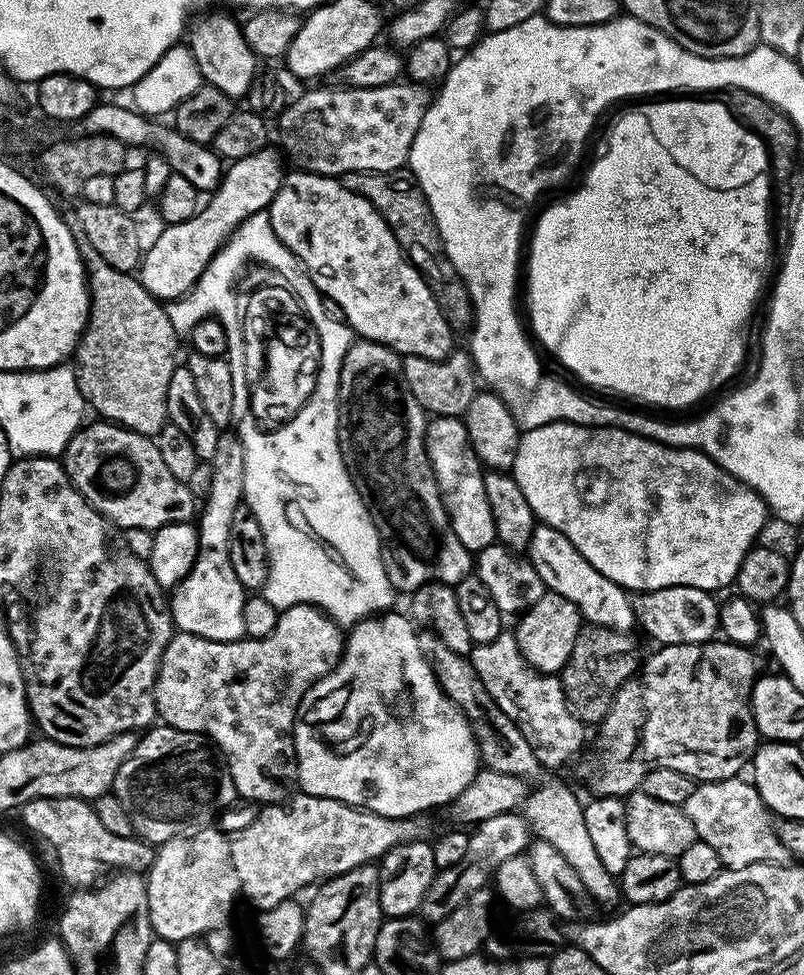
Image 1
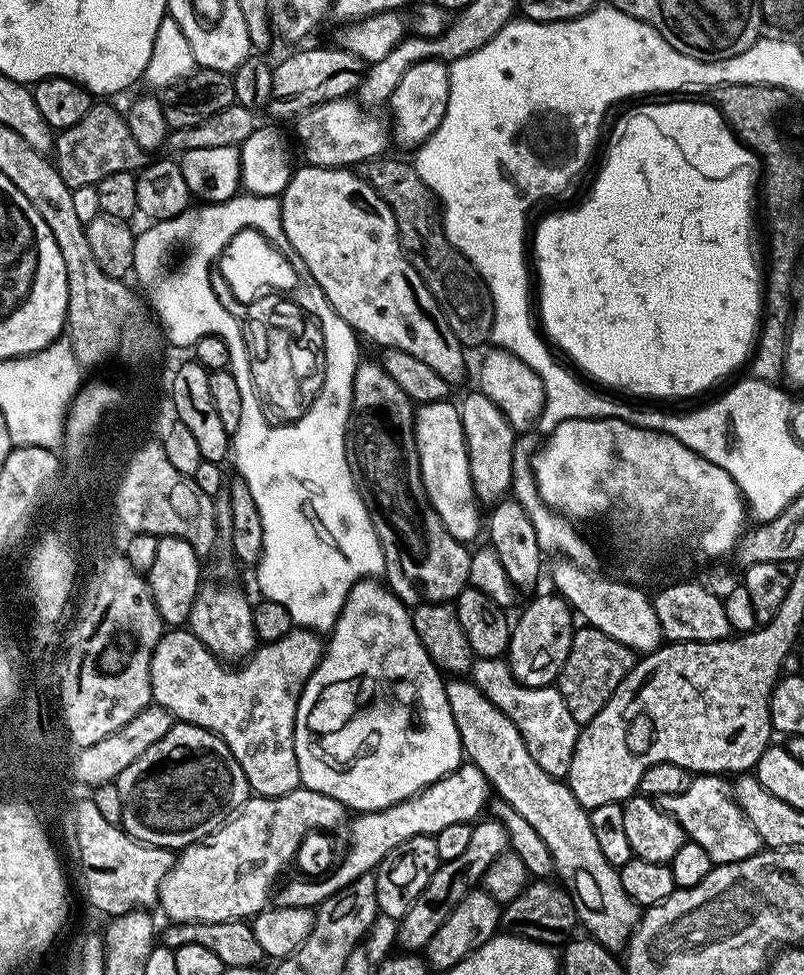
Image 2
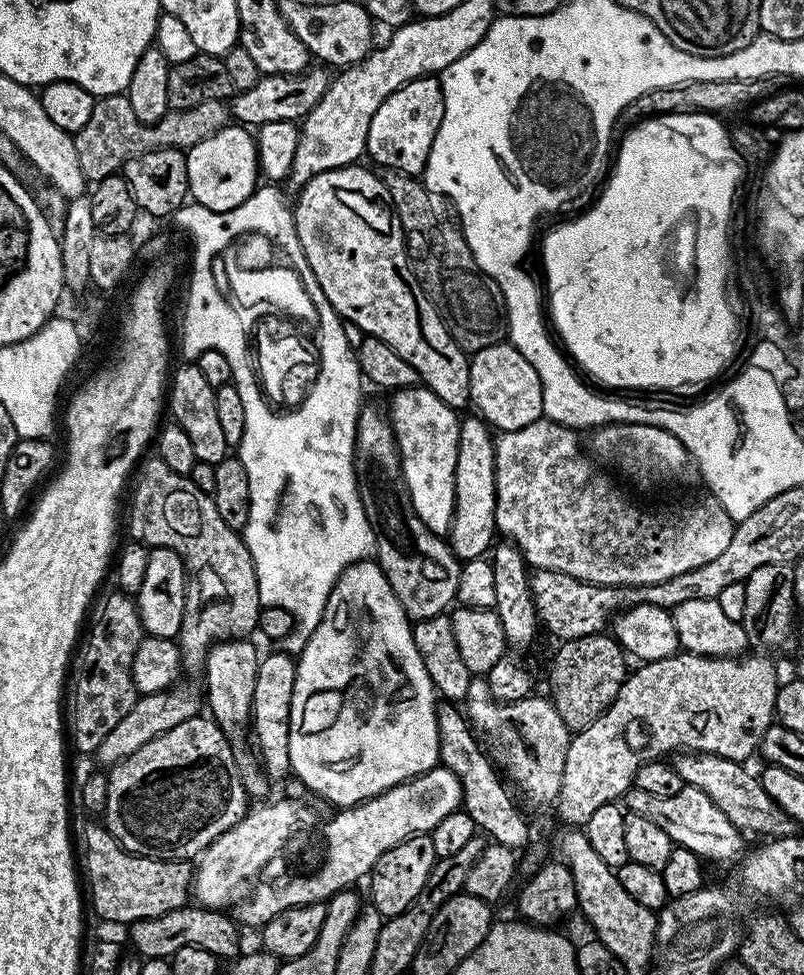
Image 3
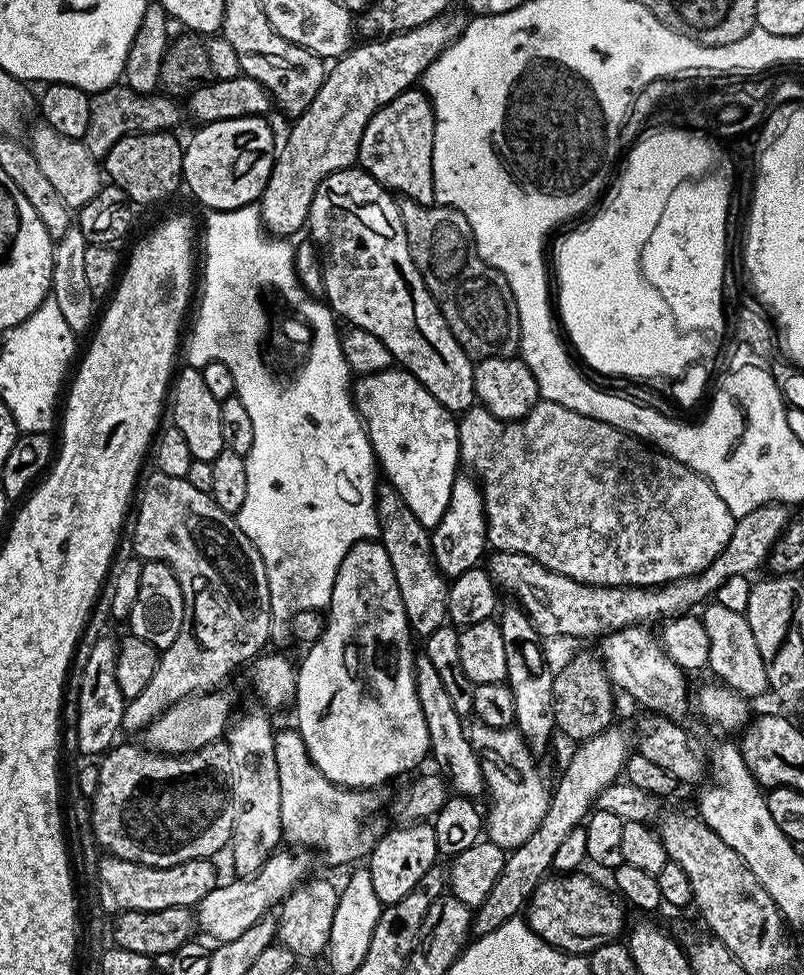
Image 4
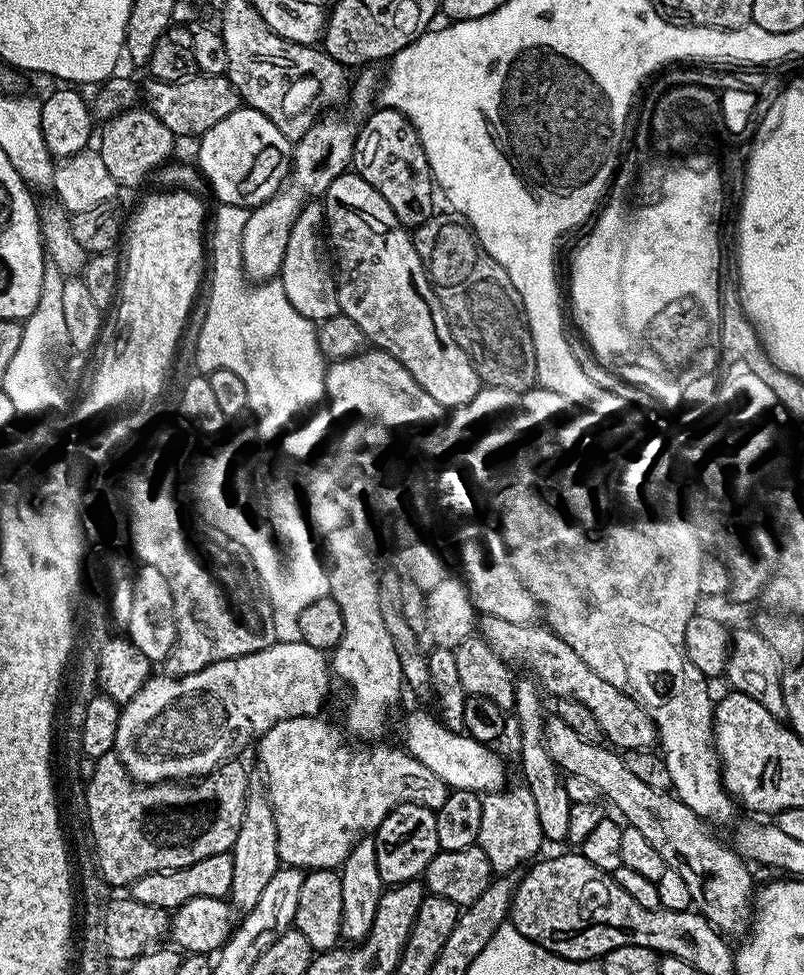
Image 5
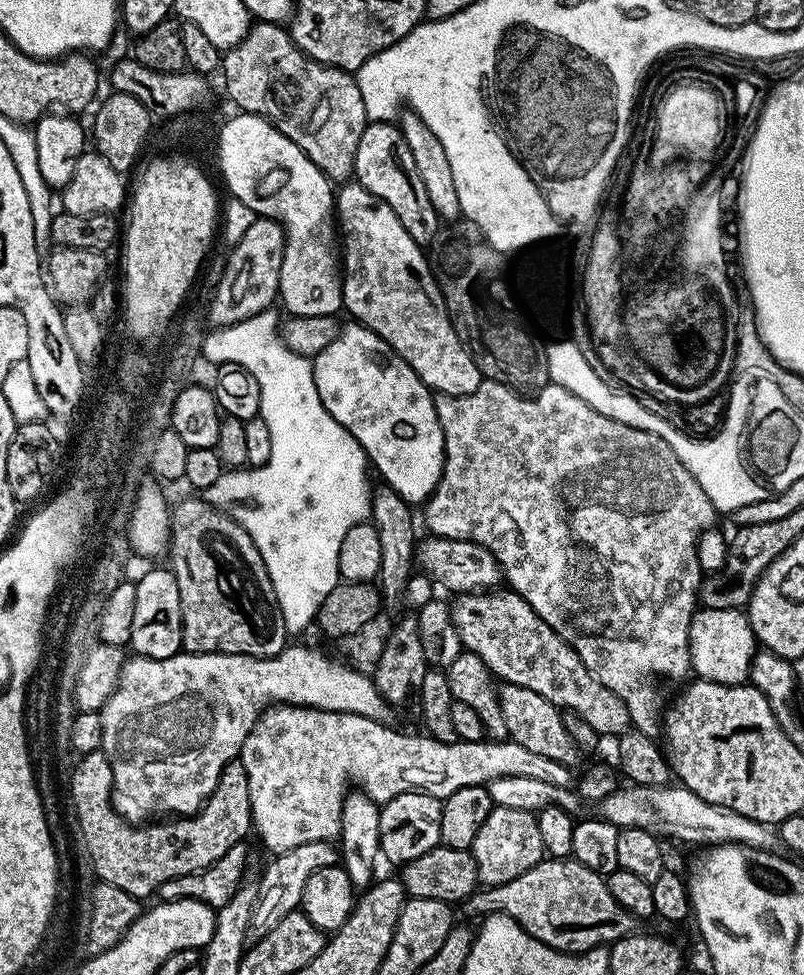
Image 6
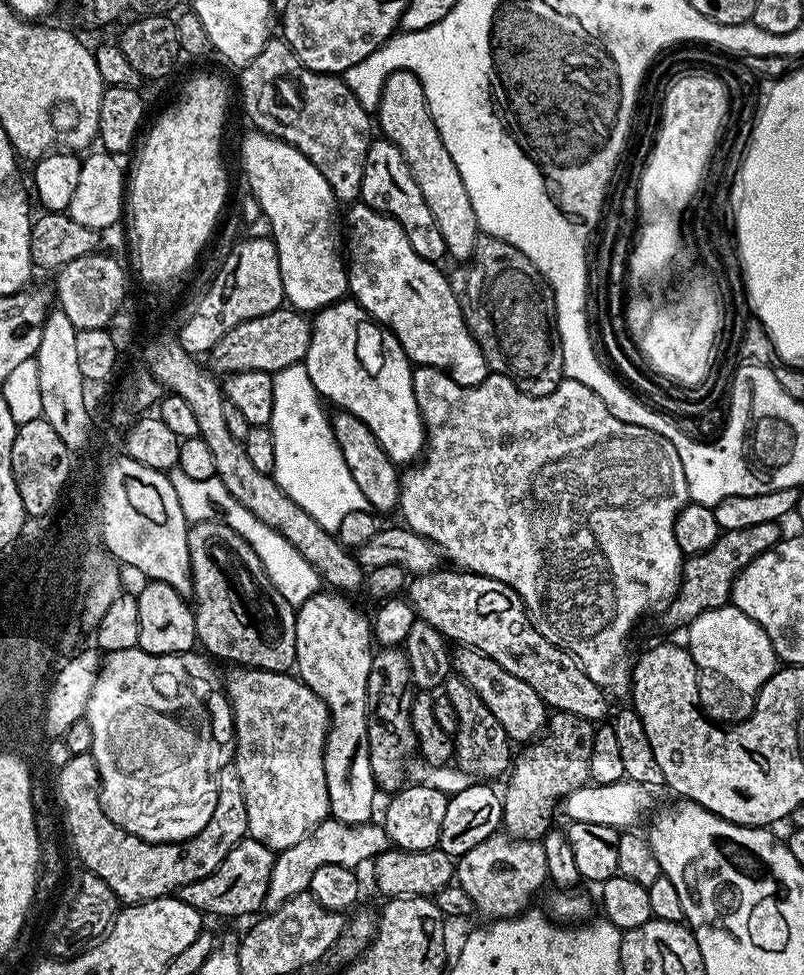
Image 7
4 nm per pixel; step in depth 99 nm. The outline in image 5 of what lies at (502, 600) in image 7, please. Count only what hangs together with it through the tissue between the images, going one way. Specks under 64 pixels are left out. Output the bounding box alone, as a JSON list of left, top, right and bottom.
[478,615,657,751]

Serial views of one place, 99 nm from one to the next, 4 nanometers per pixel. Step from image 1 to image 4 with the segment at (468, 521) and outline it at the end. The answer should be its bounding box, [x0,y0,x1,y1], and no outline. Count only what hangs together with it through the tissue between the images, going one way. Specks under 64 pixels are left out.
[352,366,462,528]

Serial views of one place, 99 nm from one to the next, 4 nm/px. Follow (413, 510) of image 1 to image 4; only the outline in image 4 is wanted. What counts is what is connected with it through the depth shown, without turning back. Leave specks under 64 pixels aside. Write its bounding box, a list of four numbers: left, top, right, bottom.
[376,482,449,638]

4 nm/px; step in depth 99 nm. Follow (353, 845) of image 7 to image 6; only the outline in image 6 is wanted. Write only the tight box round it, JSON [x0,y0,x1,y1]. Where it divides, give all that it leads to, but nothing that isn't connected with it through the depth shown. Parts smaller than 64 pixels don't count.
[248,840,338,942]

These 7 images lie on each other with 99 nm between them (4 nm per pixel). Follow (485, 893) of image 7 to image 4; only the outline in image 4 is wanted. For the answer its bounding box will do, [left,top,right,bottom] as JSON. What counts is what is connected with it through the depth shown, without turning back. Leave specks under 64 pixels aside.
[466,719,550,850]

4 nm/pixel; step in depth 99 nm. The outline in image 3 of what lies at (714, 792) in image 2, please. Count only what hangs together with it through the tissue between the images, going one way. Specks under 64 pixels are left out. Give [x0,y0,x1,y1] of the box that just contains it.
[622,786,745,862]

